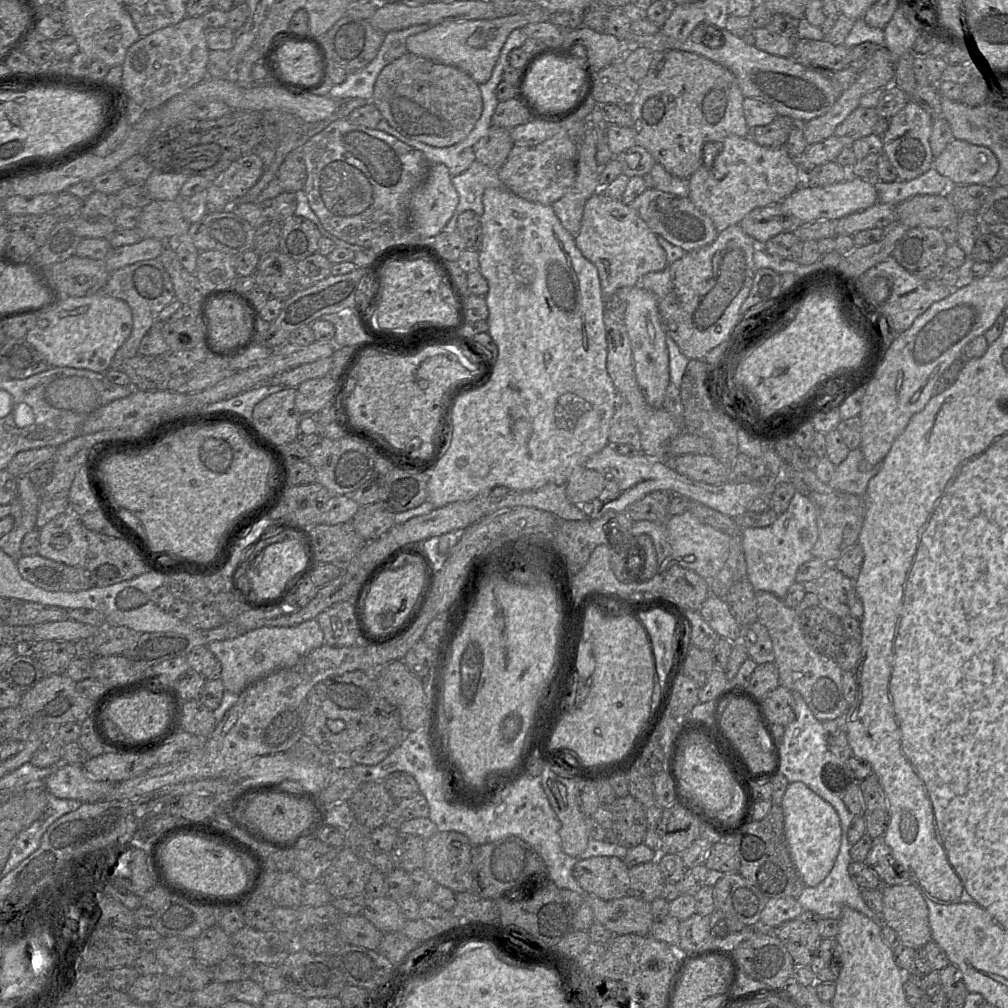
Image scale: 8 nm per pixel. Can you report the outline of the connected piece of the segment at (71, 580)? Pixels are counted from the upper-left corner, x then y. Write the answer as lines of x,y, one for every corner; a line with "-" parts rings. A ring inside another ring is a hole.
39,554
20,555
16,565
26,580
44,590
75,592
92,587
92,579
85,567
69,566

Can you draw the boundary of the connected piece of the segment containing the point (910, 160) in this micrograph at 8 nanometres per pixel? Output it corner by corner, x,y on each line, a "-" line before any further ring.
910,101
902,110
889,119
889,127
882,136
882,153
887,156
894,167
899,180
912,180
932,167
934,159
930,148
932,121
930,115
914,101

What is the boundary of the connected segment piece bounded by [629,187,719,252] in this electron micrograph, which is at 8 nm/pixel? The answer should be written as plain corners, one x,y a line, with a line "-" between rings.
649,187
629,205
656,235
664,237
668,242
681,247
686,252
711,244
719,233
712,220
688,197
679,197

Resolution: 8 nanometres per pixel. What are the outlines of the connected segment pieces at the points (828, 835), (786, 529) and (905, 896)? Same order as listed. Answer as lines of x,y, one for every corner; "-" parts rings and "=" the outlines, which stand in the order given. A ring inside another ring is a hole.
800,781
789,782
781,801
785,839
793,864
805,886
822,882
835,863
841,844
841,822
835,808
=
796,491
787,510
775,522
763,528
746,528
741,531
745,553
747,579
756,592
770,592
783,599
796,582
798,569
813,559
812,548
818,538
817,511
811,500
=
913,883
883,885
881,923
896,931
902,943
924,948
932,940
929,910

